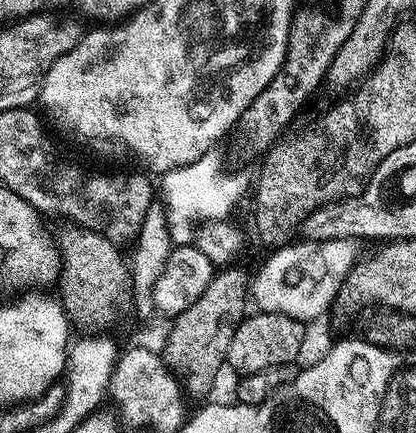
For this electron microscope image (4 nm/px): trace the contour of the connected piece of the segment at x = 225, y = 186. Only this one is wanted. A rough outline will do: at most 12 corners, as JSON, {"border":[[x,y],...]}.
{"border":[[216,149],[166,173],[159,194],[172,241],[185,225],[228,219],[250,179]]}

